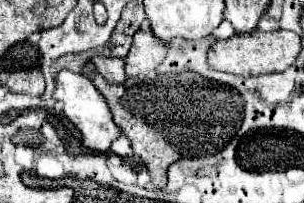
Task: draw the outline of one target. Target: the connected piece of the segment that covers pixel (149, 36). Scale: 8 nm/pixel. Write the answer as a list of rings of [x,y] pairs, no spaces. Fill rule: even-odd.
[[[137,31],[133,35],[133,45],[129,55],[125,57],[125,73],[127,77],[137,77],[147,71],[153,71],[169,51],[167,43],[157,41],[151,31]]]

